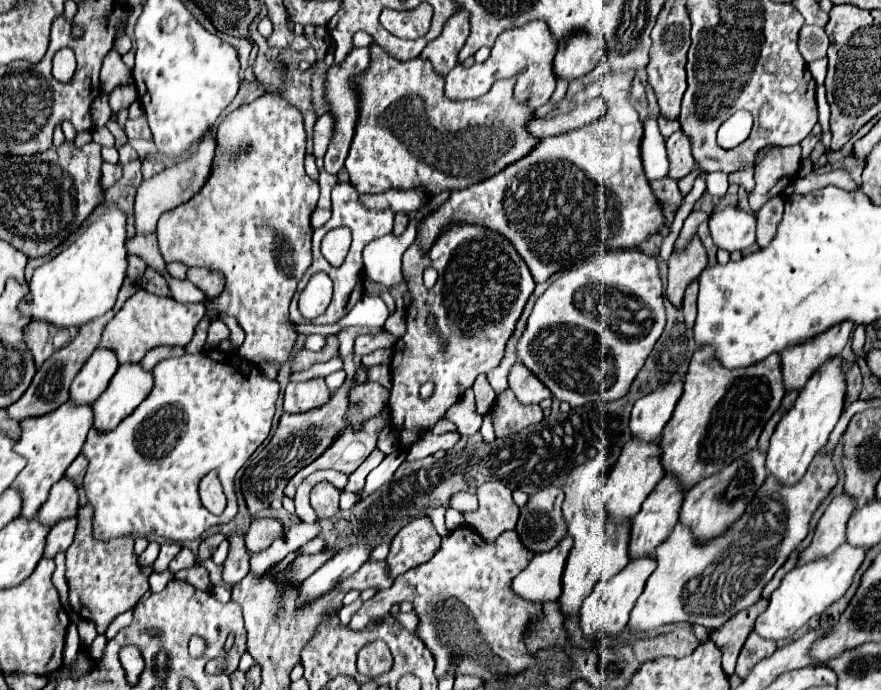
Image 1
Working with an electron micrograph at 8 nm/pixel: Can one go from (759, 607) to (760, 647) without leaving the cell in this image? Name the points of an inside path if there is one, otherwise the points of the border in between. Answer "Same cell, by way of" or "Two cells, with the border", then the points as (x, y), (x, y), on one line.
Two cells, with the border (735, 672), (735, 667), (741, 649), (743, 648), (743, 645), (746, 643), (748, 636), (753, 631)

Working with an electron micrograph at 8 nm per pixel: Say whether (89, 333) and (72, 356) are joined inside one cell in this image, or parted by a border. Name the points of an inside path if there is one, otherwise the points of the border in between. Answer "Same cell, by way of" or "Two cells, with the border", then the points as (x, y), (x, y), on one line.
Same cell, by way of (85, 345)

